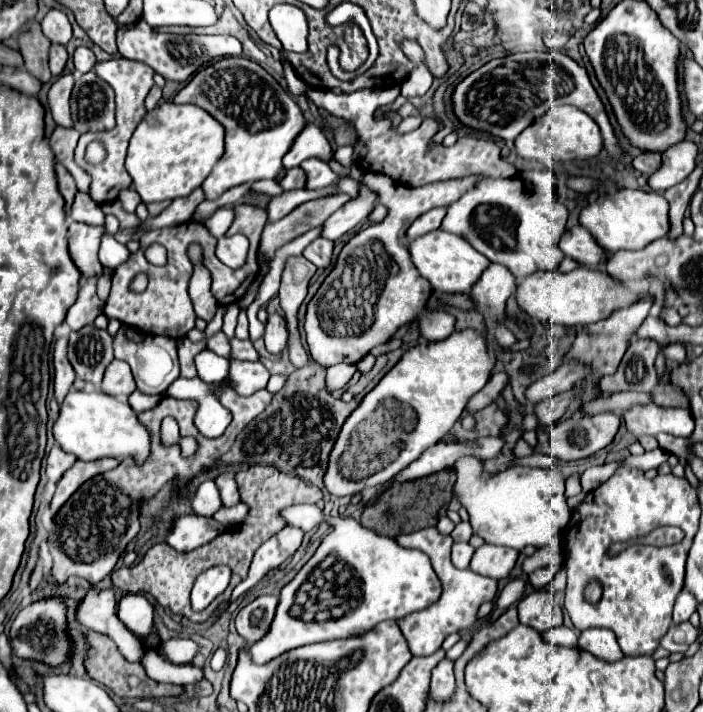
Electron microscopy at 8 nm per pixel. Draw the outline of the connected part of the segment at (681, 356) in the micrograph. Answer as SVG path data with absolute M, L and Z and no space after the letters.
M673 344L663 350L666 359L684 363L687 357L686 350L682 344Z

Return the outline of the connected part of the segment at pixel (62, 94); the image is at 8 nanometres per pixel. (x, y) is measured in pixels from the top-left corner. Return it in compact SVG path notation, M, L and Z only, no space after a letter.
M73 72L61 74L49 90L49 106L51 106L53 120L57 122L57 126L63 126L63 128L73 128L70 98L74 84Z

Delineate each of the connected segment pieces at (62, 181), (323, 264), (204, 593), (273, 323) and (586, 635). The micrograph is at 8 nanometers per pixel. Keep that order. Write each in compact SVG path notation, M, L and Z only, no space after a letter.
M57 164L57 180L59 180L59 192L63 194L67 206L71 206L77 186L75 186L75 180L71 178L71 174L61 164Z
M317 238L305 248L303 256L311 260L317 268L327 268L333 258L333 242L327 238Z
M213 566L207 572L203 572L195 580L195 586L191 592L193 610L203 610L205 606L209 606L213 598L227 588L229 578L231 578L231 570L227 570L227 566Z
M269 314L267 326L265 326L265 346L267 352L271 354L281 354L287 348L287 324L285 318L281 318L279 314Z
M591 628L591 630L581 632L579 648L585 652L591 652L593 656L597 656L605 662L617 662L623 658L623 652L617 644L615 634L605 628Z

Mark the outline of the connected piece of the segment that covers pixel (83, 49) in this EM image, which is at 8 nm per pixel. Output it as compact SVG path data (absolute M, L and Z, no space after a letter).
M79 46L73 54L73 62L75 62L77 74L85 74L95 66L95 54L87 46Z

